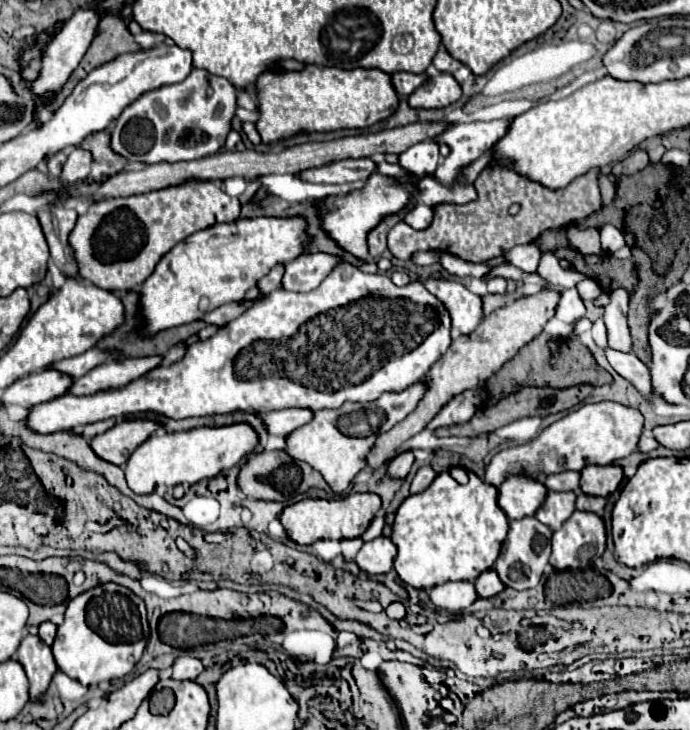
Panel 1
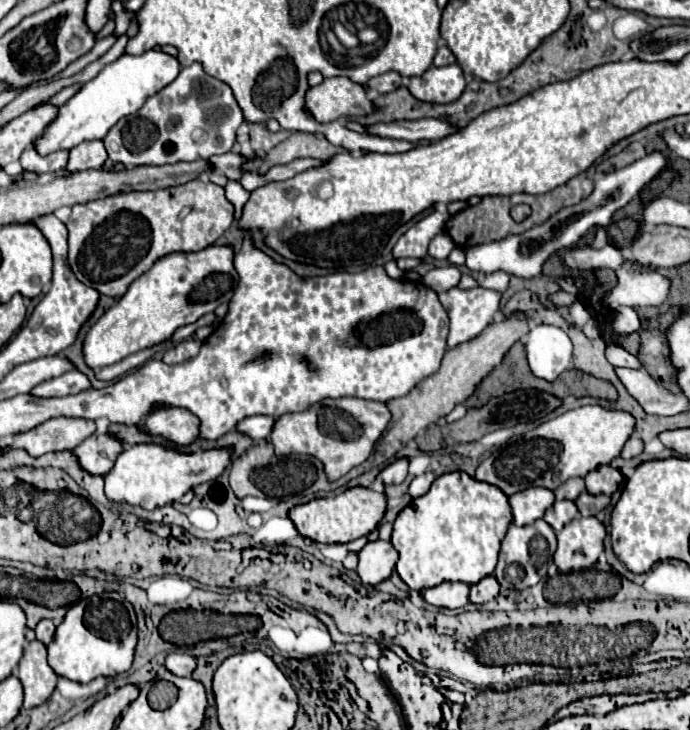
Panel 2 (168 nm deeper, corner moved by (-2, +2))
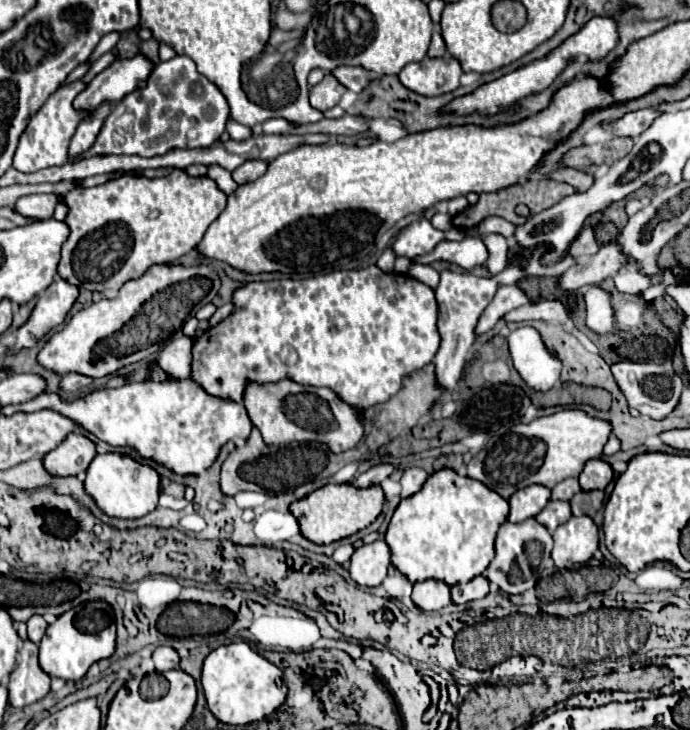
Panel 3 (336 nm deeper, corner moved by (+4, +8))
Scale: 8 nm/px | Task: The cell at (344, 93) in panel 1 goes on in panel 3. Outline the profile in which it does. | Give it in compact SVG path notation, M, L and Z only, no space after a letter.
M327 74L317 86L311 88L311 94L309 94L311 106L317 108L317 110L321 110L321 112L325 112L325 110L329 110L329 108L333 108L333 106L339 104L339 100L341 100L341 96L343 96L345 90L347 88L343 84L337 84L335 76Z

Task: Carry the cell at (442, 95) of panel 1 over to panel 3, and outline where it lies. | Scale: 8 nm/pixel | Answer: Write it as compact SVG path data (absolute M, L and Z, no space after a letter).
M447 54L445 58L427 56L421 62L407 64L399 72L399 80L405 88L421 96L441 96L459 88L461 74L459 62Z

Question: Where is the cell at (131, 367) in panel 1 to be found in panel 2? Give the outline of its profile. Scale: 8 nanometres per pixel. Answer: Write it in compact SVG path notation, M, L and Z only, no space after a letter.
M71 370L71 372L65 372L65 374L57 376L57 378L41 382L39 386L35 386L35 390L31 390L31 394L41 396L41 398L53 398L53 396L79 394L87 388L91 388L91 380L83 372Z

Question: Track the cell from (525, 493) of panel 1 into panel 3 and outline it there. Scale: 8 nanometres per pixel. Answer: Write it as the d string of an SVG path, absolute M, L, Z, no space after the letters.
M533 484L533 486L517 490L509 498L509 504L511 504L509 522L523 522L527 518L537 516L547 506L549 498L551 498L551 490L547 486Z

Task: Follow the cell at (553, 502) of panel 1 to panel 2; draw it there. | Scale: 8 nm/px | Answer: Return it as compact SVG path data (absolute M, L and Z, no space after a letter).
M557 500L543 516L543 520L547 524L551 524L551 528L555 532L559 532L567 522L571 522L575 516L579 516L579 510L575 506L573 500Z

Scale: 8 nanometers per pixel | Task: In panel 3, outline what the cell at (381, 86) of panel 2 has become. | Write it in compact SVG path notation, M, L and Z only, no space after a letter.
M337 66L331 70L331 74L349 90L361 92L365 88L365 68L357 66Z

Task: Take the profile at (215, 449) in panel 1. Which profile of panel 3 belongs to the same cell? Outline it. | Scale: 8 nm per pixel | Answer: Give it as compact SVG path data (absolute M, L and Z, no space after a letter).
M107 452L101 456L95 456L89 468L85 470L85 492L95 500L95 504L111 518L127 518L135 520L151 510L155 510L159 500L159 474L129 456L121 456L117 452Z

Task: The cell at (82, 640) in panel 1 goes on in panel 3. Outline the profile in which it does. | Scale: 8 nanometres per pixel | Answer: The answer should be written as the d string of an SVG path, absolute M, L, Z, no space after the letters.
M87 602L61 614L45 632L39 644L39 664L55 678L79 682L89 666L101 658L109 658L115 650L115 618L105 602Z

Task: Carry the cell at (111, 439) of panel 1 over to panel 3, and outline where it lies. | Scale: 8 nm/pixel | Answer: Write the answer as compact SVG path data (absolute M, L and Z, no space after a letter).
M71 432L57 448L43 456L43 466L51 476L79 476L91 464L95 444L79 432Z

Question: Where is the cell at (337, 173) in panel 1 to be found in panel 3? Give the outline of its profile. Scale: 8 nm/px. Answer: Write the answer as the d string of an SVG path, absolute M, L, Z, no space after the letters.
M249 160L249 162L241 164L237 170L233 170L233 180L237 184L247 184L247 182L263 176L265 168L267 168L267 164L263 160Z

